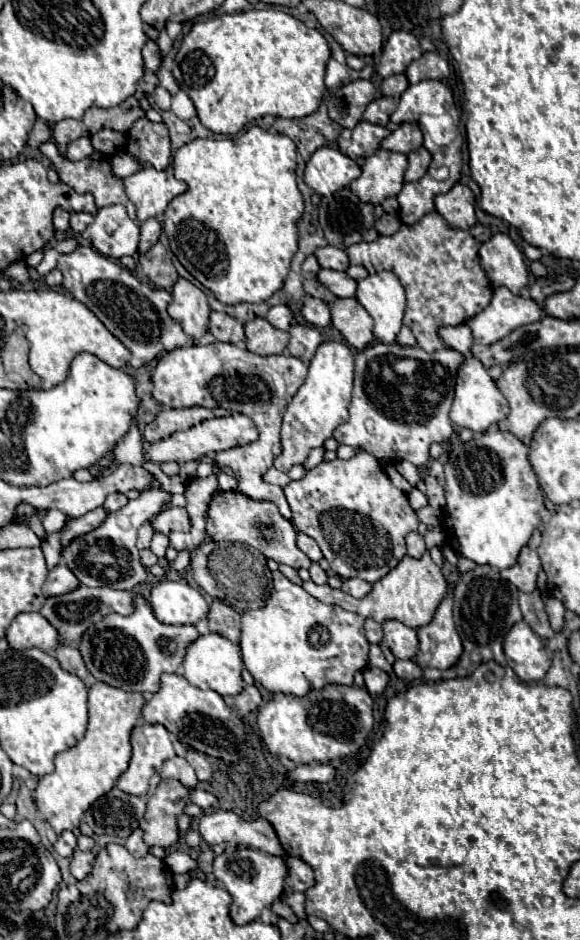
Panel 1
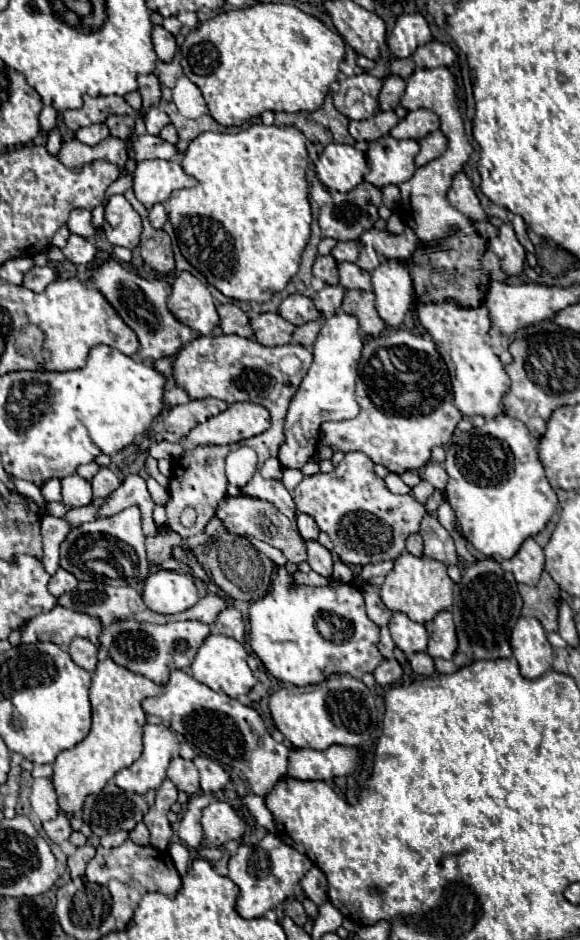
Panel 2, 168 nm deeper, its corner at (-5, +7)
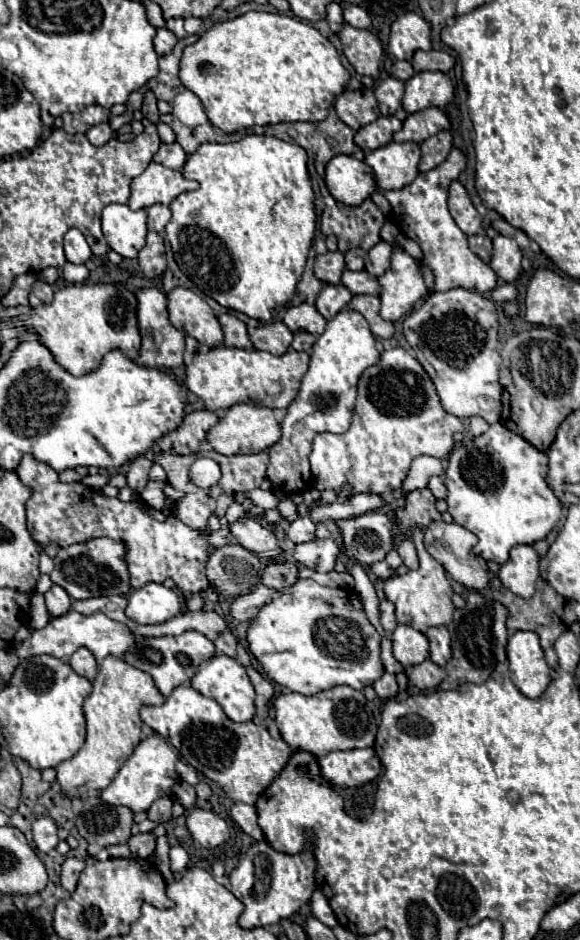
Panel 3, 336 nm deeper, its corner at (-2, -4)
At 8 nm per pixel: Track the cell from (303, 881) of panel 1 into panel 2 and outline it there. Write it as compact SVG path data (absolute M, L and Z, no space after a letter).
M312 866L306 876L300 880L302 890L306 892L306 896L314 902L314 904L322 904L326 902L326 876L322 874L322 870L318 866Z

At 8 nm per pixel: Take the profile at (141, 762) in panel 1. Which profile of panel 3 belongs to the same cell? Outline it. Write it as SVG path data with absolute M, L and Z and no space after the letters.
M151 735L135 747L133 755L119 769L119 773L115 775L111 785L101 791L101 799L109 805L115 805L115 807L125 805L133 813L147 811L155 799L169 795L175 781L179 781L179 775L175 771L175 763L177 763L177 755L175 755L173 747L161 735Z

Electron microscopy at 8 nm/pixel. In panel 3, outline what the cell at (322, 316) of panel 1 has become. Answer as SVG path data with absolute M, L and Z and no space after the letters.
M341 283L339 285L325 285L317 297L317 309L319 313L325 317L325 319L333 319L341 309L345 309L351 301L353 293L343 287Z

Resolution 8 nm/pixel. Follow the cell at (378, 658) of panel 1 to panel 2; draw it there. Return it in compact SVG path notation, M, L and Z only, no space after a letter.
M382 628L382 632L380 632L380 642L378 642L378 650L380 650L380 654L384 656L384 658L394 658L392 656L392 650L394 650L394 642L392 642L392 638L390 638L390 632L388 632L388 628Z

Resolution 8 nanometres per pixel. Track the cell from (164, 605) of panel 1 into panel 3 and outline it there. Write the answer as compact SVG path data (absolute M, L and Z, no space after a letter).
M147 583L141 589L135 589L127 597L127 617L139 625L157 625L165 623L179 615L181 603L179 595L173 589L167 589L159 583Z

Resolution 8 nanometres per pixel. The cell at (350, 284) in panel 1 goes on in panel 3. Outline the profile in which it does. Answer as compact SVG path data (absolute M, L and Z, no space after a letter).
M343 271L343 279L341 283L353 293L353 295L379 295L379 283L373 279L373 275L369 275L367 271Z

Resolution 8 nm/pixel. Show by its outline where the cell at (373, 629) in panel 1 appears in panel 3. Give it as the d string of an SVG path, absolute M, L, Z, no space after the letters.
M383 599L379 603L379 611L381 611L381 625L389 638L392 637L393 631L397 627L397 619L395 619L395 605L389 599Z

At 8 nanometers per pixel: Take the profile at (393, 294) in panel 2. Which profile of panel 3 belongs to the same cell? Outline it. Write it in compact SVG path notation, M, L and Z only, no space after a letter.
M393 249L391 269L379 277L379 283L383 287L381 317L387 321L397 321L411 313L427 293L415 259L401 249Z

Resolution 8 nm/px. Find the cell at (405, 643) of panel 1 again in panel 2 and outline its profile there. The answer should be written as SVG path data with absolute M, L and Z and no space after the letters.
M396 612L388 624L390 634L394 644L404 652L404 654L412 654L412 652L422 652L426 650L428 644L428 634L424 624L412 622L406 614Z

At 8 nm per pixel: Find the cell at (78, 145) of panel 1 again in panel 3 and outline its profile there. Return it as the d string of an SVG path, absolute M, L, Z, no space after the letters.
M99 123L99 125L91 127L85 135L87 135L87 139L89 139L93 145L105 145L115 133L111 131L109 123Z

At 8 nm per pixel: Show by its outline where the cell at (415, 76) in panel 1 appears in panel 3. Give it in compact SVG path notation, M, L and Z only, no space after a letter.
M417 51L411 59L413 69L415 71L441 71L447 73L453 67L453 57L449 57L449 53L445 51Z

